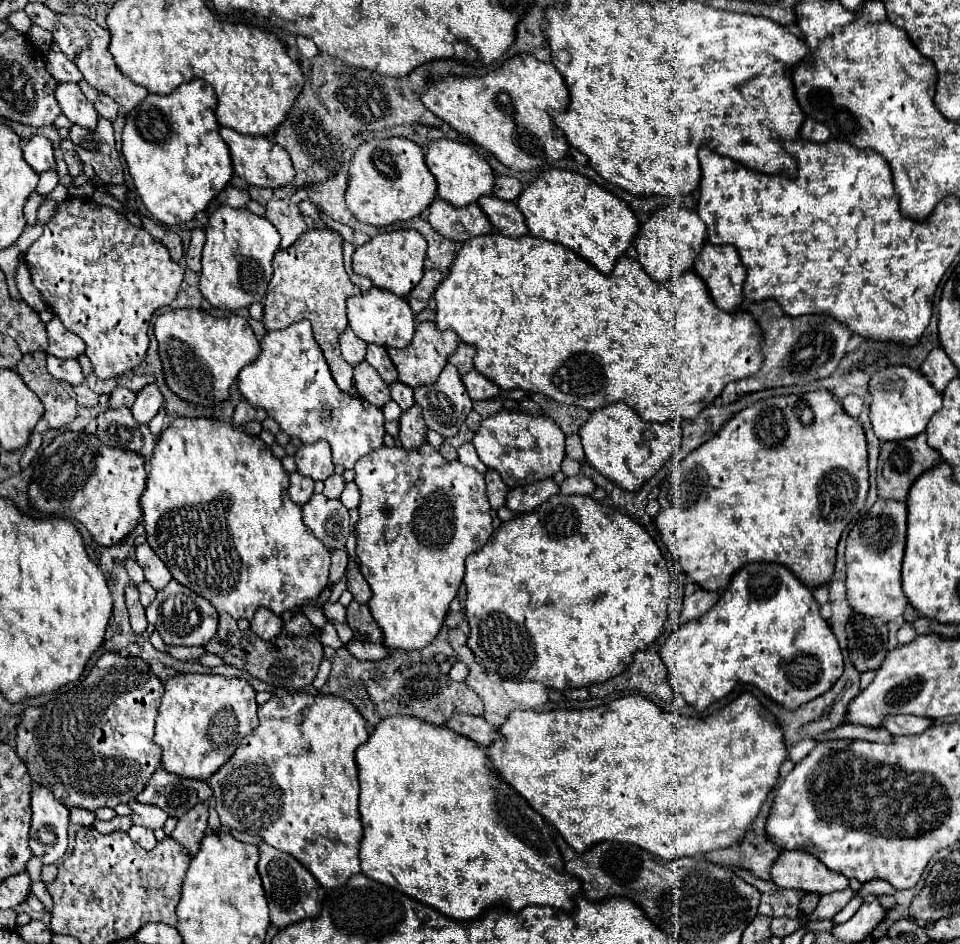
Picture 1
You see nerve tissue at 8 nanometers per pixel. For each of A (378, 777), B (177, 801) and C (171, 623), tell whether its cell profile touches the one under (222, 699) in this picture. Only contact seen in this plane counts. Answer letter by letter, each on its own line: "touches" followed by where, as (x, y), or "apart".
A: apart
B: touches (182, 776)
C: apart

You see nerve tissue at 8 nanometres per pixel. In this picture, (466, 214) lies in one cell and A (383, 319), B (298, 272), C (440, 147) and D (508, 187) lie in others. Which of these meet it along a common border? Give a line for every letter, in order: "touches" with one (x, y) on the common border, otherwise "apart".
A: apart
B: apart
C: touches (453, 204)
D: apart

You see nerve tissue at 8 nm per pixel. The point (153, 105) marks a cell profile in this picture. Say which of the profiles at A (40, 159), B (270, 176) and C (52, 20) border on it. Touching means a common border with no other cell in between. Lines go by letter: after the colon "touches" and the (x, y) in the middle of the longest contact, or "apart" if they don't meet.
A: apart
B: touches (228, 149)
C: touches (137, 105)

